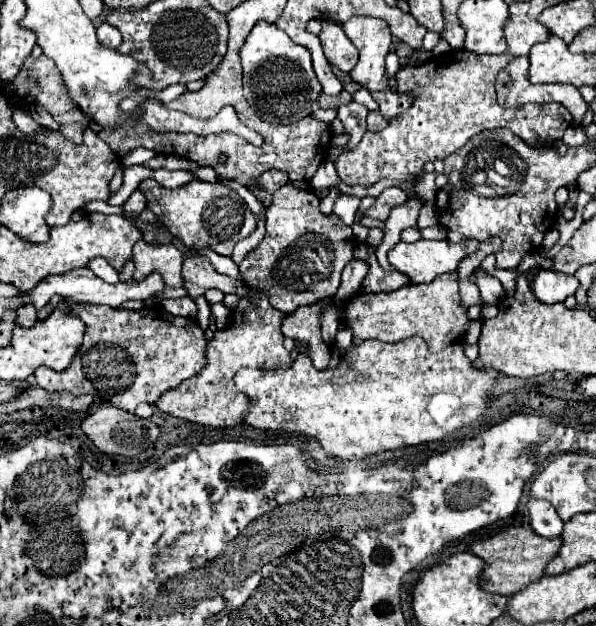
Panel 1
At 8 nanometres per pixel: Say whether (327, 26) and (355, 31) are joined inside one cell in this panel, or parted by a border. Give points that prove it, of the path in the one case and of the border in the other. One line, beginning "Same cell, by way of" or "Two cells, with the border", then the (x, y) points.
Two cells, with the border (342, 24), (346, 37), (354, 43), (359, 51), (359, 61), (350, 74)

